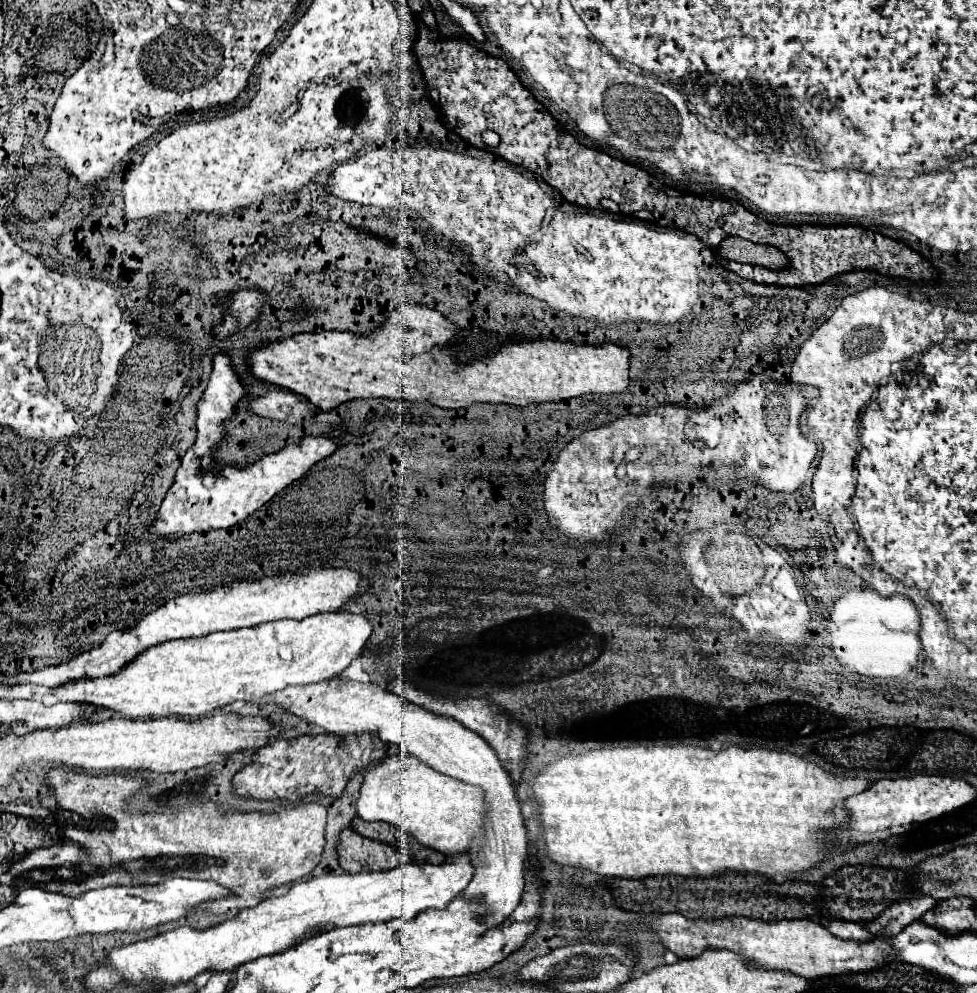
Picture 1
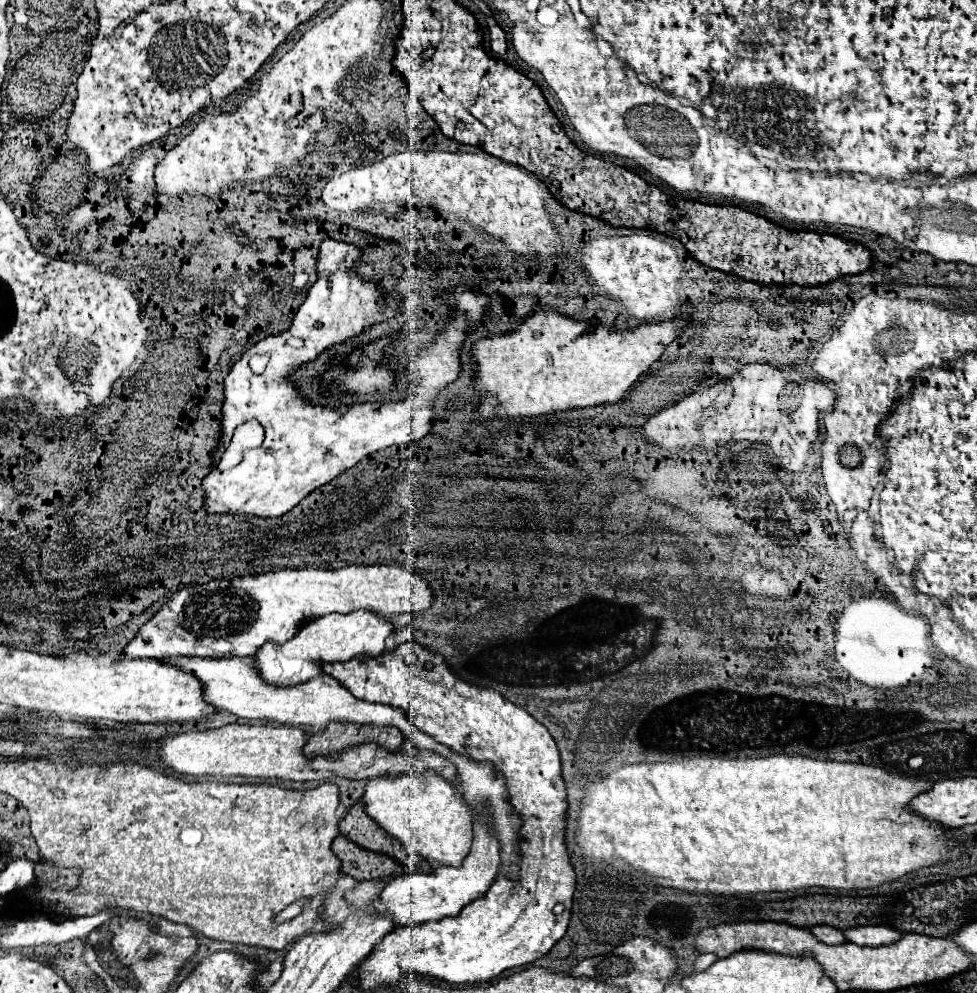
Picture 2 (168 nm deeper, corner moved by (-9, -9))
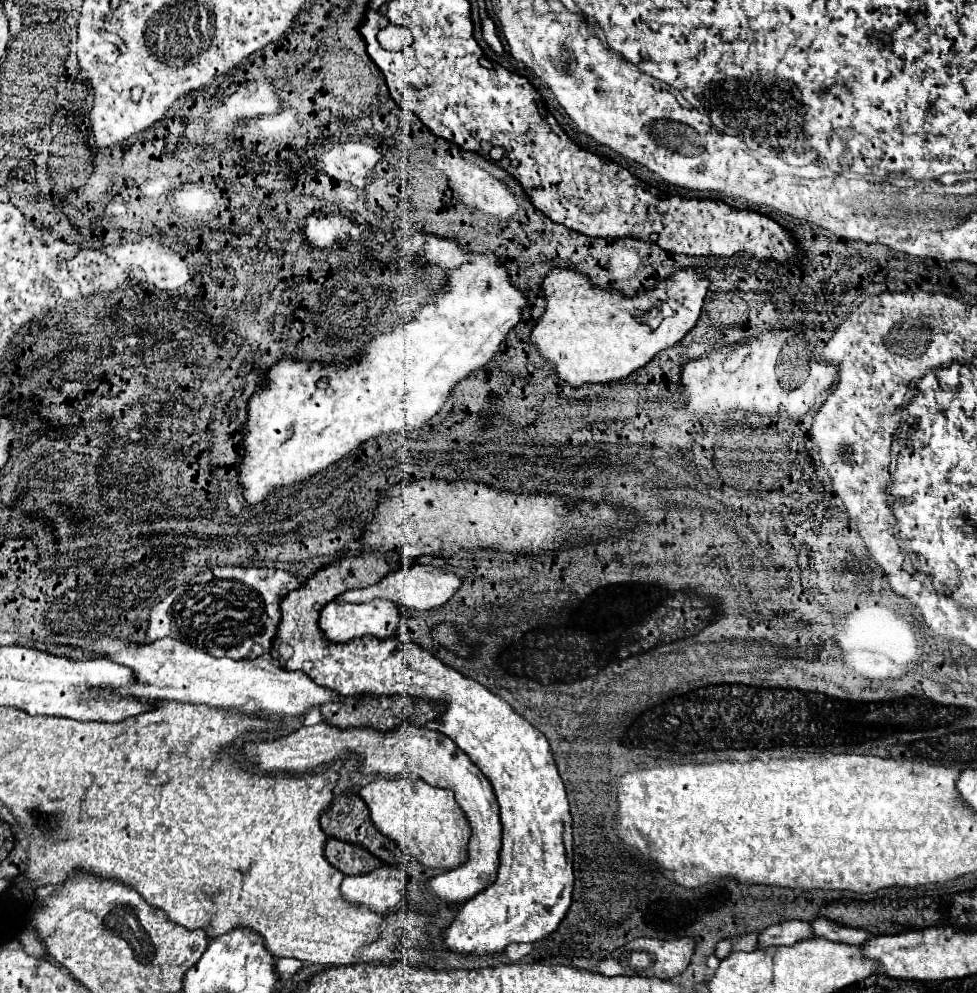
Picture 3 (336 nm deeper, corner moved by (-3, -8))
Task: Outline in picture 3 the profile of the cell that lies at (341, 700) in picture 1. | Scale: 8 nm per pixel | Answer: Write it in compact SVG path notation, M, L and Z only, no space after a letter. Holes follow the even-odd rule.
M100 636L82 646L82 652L86 660L106 658L128 666L134 672L136 682L132 686L114 688L114 692L122 696L136 696L140 700L176 700L230 710L248 708L280 716L300 716L306 714L312 706L322 706L322 702L328 700L340 700L336 692L318 686L302 672L288 672L280 668L270 658L214 658L174 638L160 638L154 642L130 642L126 638Z

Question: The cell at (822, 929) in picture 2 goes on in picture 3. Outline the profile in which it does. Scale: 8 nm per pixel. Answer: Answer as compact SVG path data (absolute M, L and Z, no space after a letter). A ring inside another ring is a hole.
M800 920L780 922L780 924L774 924L774 926L770 926L758 934L758 948L792 946L806 936L812 936L808 922L800 922Z

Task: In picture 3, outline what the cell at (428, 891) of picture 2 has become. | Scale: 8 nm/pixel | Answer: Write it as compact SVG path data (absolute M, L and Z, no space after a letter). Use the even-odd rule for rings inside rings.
M320 722L316 726L302 726L300 730L292 732L286 738L278 740L266 740L266 742L248 742L244 746L246 756L266 772L274 770L286 770L286 772L308 772L316 766L334 762L348 752L356 752L362 762L360 770L364 774L414 774L428 782L430 786L448 788L456 794L456 802L464 810L466 818L472 826L472 836L468 844L468 860L448 870L432 880L426 882L426 892L432 900L444 900L444 902L466 902L468 898L474 898L478 892L482 892L486 886L490 886L496 878L498 868L498 852L500 852L500 838L502 838L502 826L500 826L500 814L498 804L492 792L492 786L488 778L470 762L470 758L450 742L442 732L418 728L414 724L402 724L394 732L380 732L376 728L344 728L340 730L334 724Z

